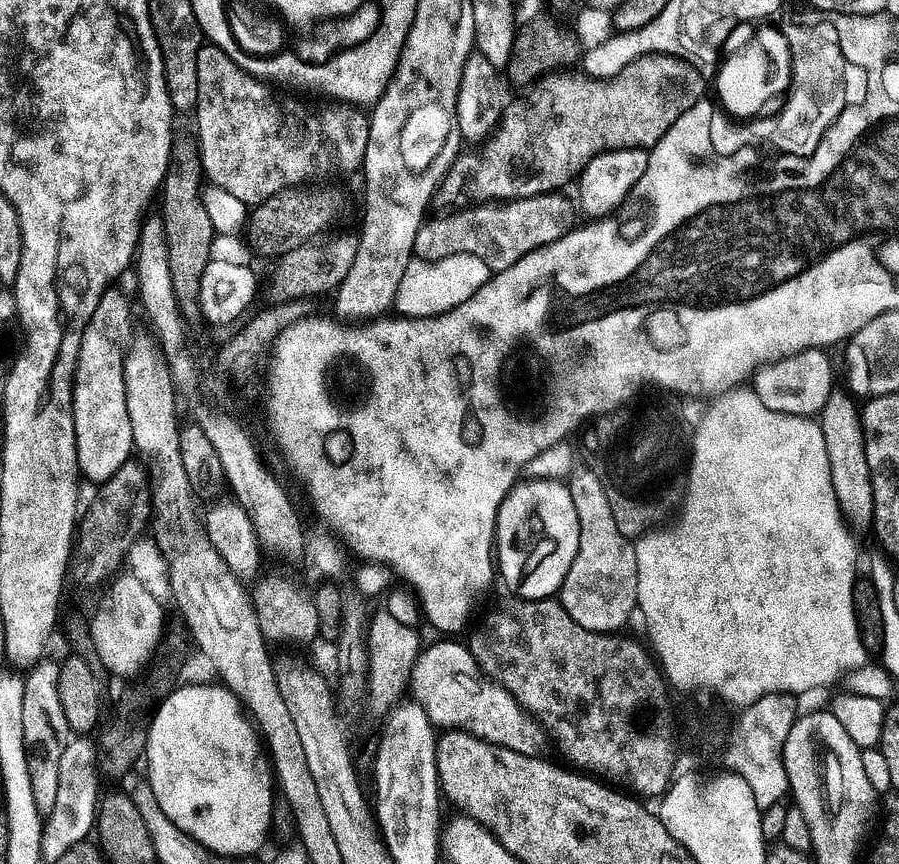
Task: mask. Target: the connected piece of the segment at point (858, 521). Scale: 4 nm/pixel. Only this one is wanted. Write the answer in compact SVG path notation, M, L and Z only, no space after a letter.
M840 388L833 389L827 405L820 415L823 436L826 438L827 456L830 458L834 490L844 517L853 533L870 532L875 525L875 498L872 471L867 462L862 430L861 411L855 399Z

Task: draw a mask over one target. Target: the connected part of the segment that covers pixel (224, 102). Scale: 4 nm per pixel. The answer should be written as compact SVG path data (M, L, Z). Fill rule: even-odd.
M215 46L201 48L195 62L200 79L200 105L194 119L200 127L198 139L203 175L213 185L249 206L259 206L288 189L307 185L308 172L312 172L312 156L320 152L320 140L324 140L324 124L320 124L320 120L312 120L308 112L292 112L292 124L288 124L288 120L280 120L280 108L276 108L276 104L256 88L256 79Z

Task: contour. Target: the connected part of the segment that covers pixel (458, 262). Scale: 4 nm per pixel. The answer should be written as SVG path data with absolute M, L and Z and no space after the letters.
M452 254L440 262L424 262L413 259L408 266L402 282L399 284L396 308L403 317L424 319L456 311L481 293L483 286L491 281L489 266L474 254Z

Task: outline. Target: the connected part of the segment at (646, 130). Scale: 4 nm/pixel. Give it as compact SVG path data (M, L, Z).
M660 52L653 56L643 56L626 70L622 70L617 77L606 81L592 81L591 84L591 122L594 130L604 130L608 136L616 139L620 144L641 144L643 149L651 150L656 146L652 140L660 144L662 138L680 118L690 110L694 110L701 100L705 99L710 88L710 80L707 80L693 61L685 60L682 56L663 56Z

